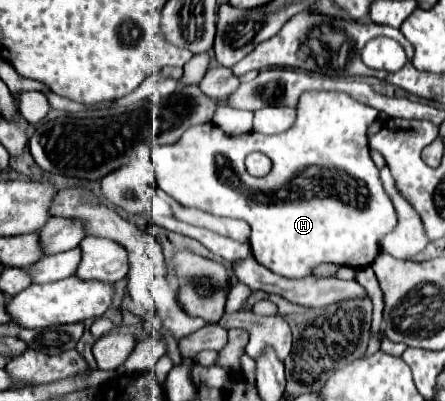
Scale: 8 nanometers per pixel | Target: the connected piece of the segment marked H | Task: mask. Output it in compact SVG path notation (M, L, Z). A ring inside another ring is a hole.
M316 91L316 93L304 93L300 97L300 103L298 103L298 117L296 117L296 123L284 131L284 133L278 133L278 135L260 135L260 133L246 133L242 137L226 137L214 123L204 123L204 125L196 125L196 127L190 127L176 143L172 145L160 145L160 143L150 143L150 149L152 149L152 163L154 163L154 169L156 169L156 179L158 179L158 187L162 191L166 191L170 197L174 197L180 205L184 207L196 207L196 209L202 209L206 213L212 213L212 215L220 215L220 217L234 217L234 219L242 219L250 225L252 229L252 235L250 235L250 247L252 247L252 253L256 257L258 263L262 263L266 269L270 269L272 273L276 275L282 275L282 277L306 277L310 275L312 267L320 265L320 263L336 263L336 265L346 265L346 267L366 267L366 265L372 265L372 261L378 257L380 253L380 245L378 245L378 239L392 231L392 227L396 225L396 211L392 207L392 201L388 199L386 191L382 189L382 183L380 183L380 175L378 175L378 169L374 165L374 161L370 159L370 153L368 153L368 127L372 121L378 119L378 111L368 107L368 105L362 105L362 103L356 103L352 97L348 95L342 95L342 93L326 93L326 91ZM252 151L260 151L264 155L268 155L272 159L272 171L266 175L266 177L252 177L248 175L246 167L244 167L244 159L248 153Z

